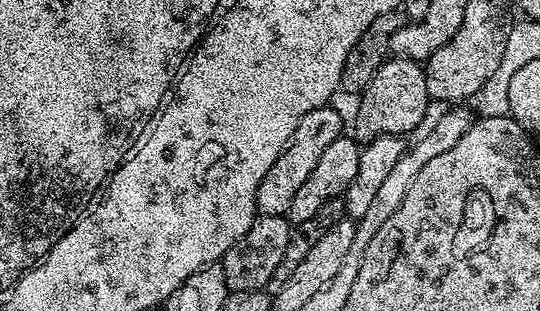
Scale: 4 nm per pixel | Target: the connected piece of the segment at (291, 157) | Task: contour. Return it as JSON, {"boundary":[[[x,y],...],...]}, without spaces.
{"boundary":[[[328,104],[321,108],[313,108],[313,112],[308,112],[301,119],[301,124],[297,124],[297,132],[293,132],[287,147],[277,156],[277,160],[273,160],[273,168],[269,168],[269,172],[265,172],[265,176],[262,177],[261,184],[257,184],[255,209],[259,214],[286,216],[294,194],[313,173],[313,168],[319,163],[325,148],[329,148],[333,140],[344,137],[343,118],[333,107],[334,105]]]}

